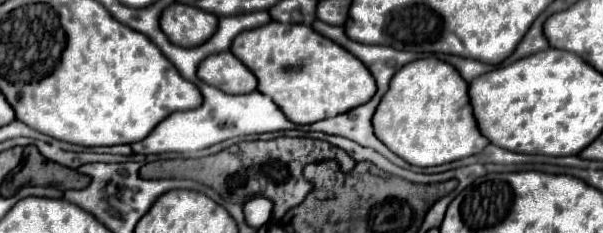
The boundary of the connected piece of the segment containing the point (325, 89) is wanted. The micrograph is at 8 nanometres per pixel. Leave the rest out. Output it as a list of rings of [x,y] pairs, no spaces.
[[[270,21],[258,29],[242,31],[230,49],[258,79],[258,91],[270,97],[280,111],[298,125],[316,123],[346,113],[376,93],[370,71],[344,47],[322,37],[308,25]]]

